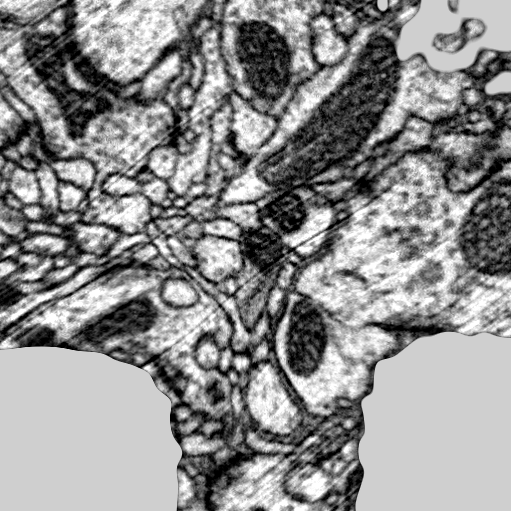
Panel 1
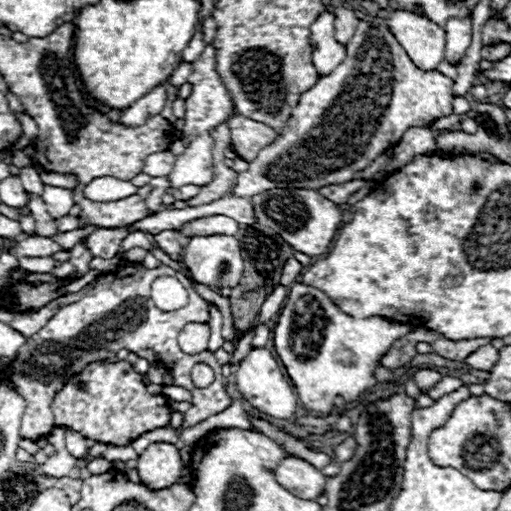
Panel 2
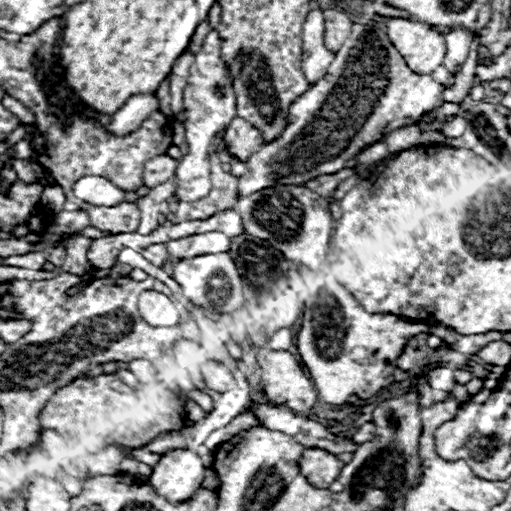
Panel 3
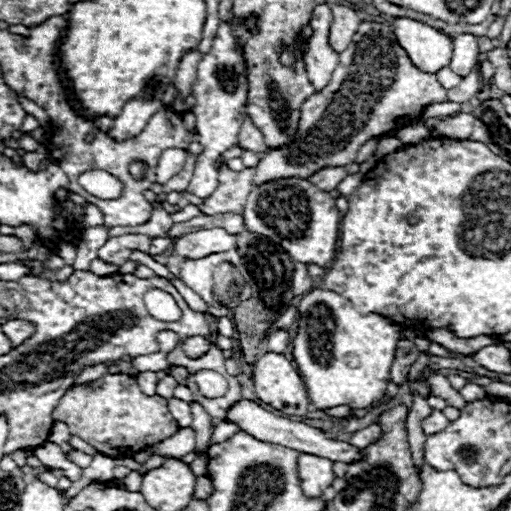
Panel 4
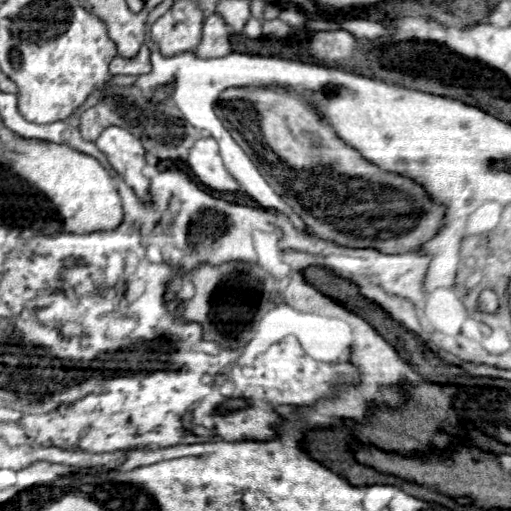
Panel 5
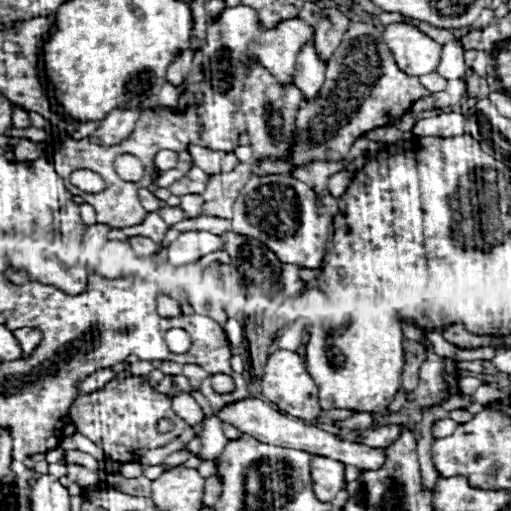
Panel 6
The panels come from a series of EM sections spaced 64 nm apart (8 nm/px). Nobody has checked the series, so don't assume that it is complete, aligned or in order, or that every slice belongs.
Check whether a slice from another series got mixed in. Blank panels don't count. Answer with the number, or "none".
5

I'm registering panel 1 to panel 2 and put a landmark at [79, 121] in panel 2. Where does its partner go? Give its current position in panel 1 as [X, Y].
[81, 108]

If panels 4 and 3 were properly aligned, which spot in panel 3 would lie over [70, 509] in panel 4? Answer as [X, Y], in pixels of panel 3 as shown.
[78, 504]

